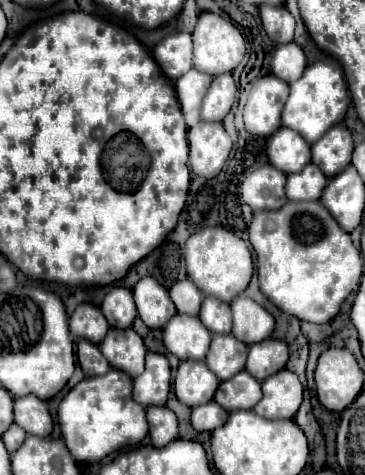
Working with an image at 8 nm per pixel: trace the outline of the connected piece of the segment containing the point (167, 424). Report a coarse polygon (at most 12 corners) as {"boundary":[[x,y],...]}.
{"boundary":[[146,408],[150,438],[162,448],[178,438],[170,408]]}

